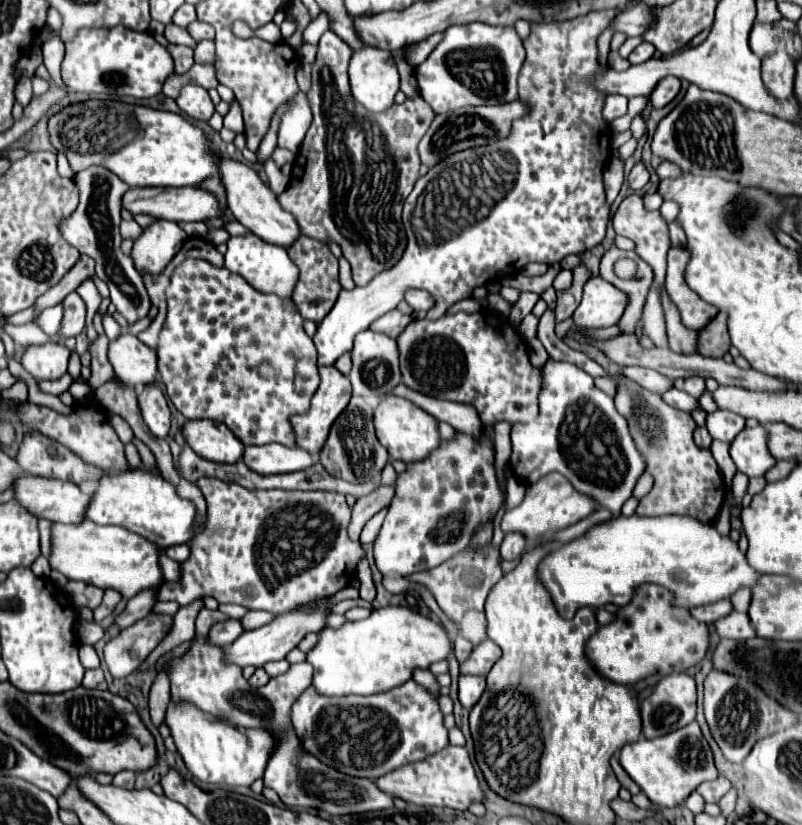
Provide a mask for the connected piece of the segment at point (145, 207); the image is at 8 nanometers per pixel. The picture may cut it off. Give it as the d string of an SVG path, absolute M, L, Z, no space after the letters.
M143 187L143 189L129 189L123 195L123 209L131 211L133 215L151 215L155 219L167 219L167 221L205 221L211 217L225 215L219 209L217 199L199 187L187 187L187 189L171 189L171 187Z

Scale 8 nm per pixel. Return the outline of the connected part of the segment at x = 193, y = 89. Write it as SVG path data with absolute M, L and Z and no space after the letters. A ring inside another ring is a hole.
M199 85L183 87L181 95L177 97L177 105L183 113L187 113L189 117L199 119L199 121L209 121L211 115L215 113L215 105L213 105L209 93Z

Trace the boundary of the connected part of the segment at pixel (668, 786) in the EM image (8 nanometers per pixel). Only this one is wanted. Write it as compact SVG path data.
M697 721L655 739L641 737L637 743L629 743L621 749L619 755L621 767L627 775L639 785L639 789L649 797L655 807L677 807L681 805L703 781L713 781L719 777L713 763L713 753Z

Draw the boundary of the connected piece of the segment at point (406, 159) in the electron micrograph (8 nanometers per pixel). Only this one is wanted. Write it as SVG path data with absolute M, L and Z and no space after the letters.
M325 31L325 33L321 35L321 39L319 39L319 53L317 53L317 59L315 59L315 63L313 63L313 87L311 87L311 91L307 93L307 101L309 101L309 107L311 107L311 113L313 113L313 123L311 123L311 127L309 127L309 131L307 131L307 135L305 135L305 141L301 143L301 151L299 151L297 157L295 157L295 165L293 165L293 173L291 173L291 183L289 183L289 187L279 195L279 203L281 203L281 207L283 207L285 211L289 211L289 213L295 217L295 221L299 221L299 229L301 229L303 235L315 237L315 239L319 239L319 241L323 241L323 243L327 243L327 241L339 243L341 249L343 249L345 259L351 263L351 277L353 277L355 285L367 285L367 283L375 277L375 273L381 273L381 271L393 267L393 265L401 259L401 255L403 255L403 251L405 251L407 239L405 239L405 229L403 229L403 223L401 223L401 209L403 209L405 197L411 193L415 181L419 179L419 165L421 165L421 161L419 161L417 145L419 145L421 137L425 135L425 131L429 129L435 113L433 113L433 109L431 109L421 97L417 97L417 99L407 99L407 105L405 105L405 103L401 103L401 105L391 105L391 109L385 109L383 113L367 113L365 119L361 119L361 117L357 115L357 105L355 105L355 99L351 97L349 77L347 77L347 65L349 65L351 53L353 53L351 47L349 47L341 37L335 37L335 33Z

